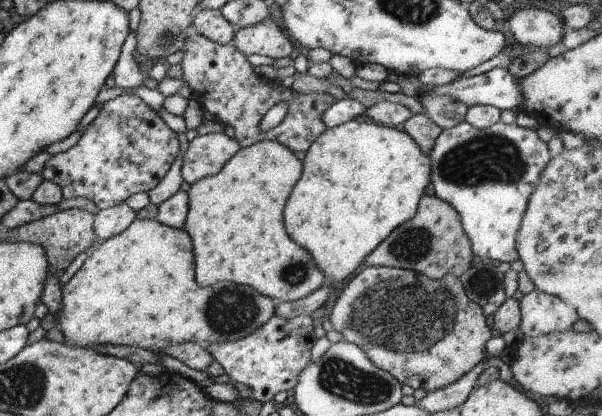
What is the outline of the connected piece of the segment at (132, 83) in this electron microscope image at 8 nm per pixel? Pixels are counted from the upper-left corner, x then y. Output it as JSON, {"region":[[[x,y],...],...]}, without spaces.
{"region":[[[128,33],[126,41],[124,41],[120,56],[114,65],[112,71],[112,79],[114,88],[138,88],[142,87],[143,82],[150,79],[148,71],[140,71],[138,65],[134,62],[132,54],[135,51],[136,34]]]}

